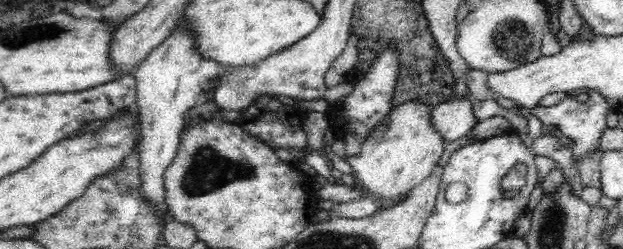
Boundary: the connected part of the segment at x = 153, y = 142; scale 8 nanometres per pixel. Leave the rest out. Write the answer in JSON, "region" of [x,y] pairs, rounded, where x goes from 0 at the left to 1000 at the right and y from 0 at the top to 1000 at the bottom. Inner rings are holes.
{"region":[[[286,108],[258,185],[238,221],[213,297],[222,357],[215,446],[225,558],[225,719],[231,791],[234,807],[260,831],[260,863],[268,884],[271,871],[263,819],[263,687],[283,618],[302,442],[331,398],[331,369],[337,353],[334,329],[353,293],[360,293],[360,269],[352,249],[315,221],[307,129]]]}

